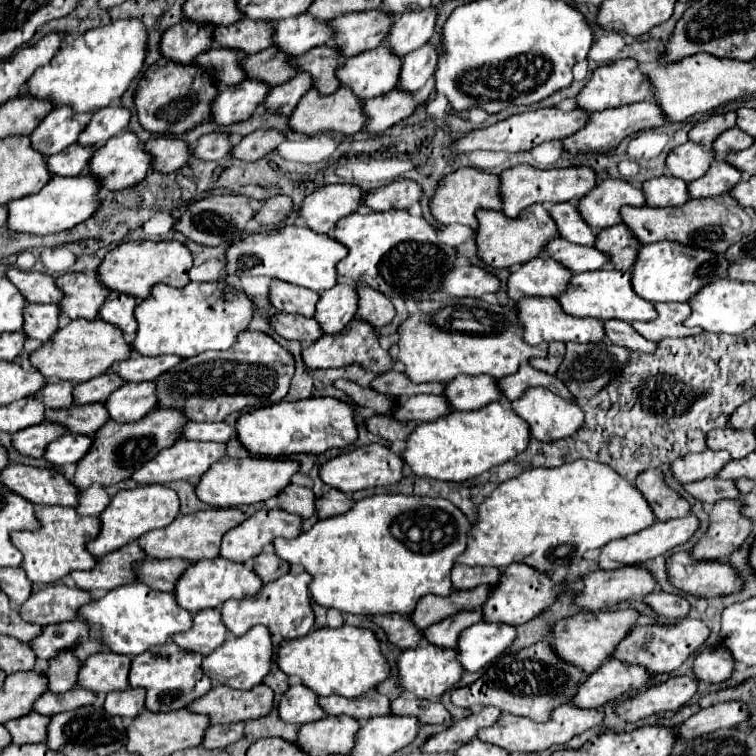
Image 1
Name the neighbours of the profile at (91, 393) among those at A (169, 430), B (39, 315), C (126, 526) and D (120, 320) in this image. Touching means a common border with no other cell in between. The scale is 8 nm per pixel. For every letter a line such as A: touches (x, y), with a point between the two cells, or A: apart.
A: apart
B: apart
C: apart
D: apart

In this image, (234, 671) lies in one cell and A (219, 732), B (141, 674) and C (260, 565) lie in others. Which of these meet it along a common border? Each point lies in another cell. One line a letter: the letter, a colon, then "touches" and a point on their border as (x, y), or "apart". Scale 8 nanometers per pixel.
A: apart
B: touches (204, 672)
C: apart

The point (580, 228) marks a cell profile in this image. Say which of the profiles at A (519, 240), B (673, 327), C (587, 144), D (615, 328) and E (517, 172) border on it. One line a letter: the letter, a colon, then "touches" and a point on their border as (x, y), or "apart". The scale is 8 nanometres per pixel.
A: touches (552, 220)
B: apart
C: apart
D: apart
E: touches (561, 202)

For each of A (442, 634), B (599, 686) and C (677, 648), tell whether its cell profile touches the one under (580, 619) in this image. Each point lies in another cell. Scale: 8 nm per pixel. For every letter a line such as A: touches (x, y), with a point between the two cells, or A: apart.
A: apart
B: touches (599, 666)
C: touches (622, 638)

